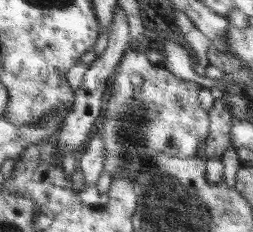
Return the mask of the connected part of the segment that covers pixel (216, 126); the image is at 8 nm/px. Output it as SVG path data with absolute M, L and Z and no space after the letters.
M217 98L209 110L209 133L204 140L204 153L208 159L222 161L224 152L232 146L230 123L233 119L226 105L222 99Z

